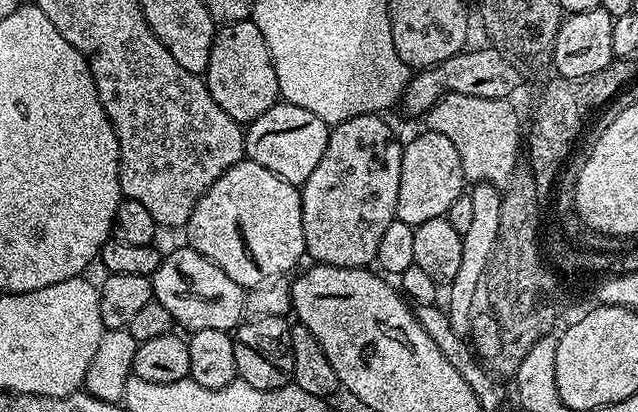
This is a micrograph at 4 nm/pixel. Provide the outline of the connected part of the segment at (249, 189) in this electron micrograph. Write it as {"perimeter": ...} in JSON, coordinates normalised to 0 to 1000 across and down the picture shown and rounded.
{"perimeter":[[[382,383],[376,396],[362,400],[343,439],[337,439],[321,461],[318,478],[303,502],[296,539],[287,553],[295,597],[304,600],[313,619],[329,629],[362,682],[381,699],[393,699],[420,677],[451,670],[453,655],[480,617],[475,575],[475,507],[472,468],[464,444],[444,439],[425,410],[400,400],[400,391]]]}

